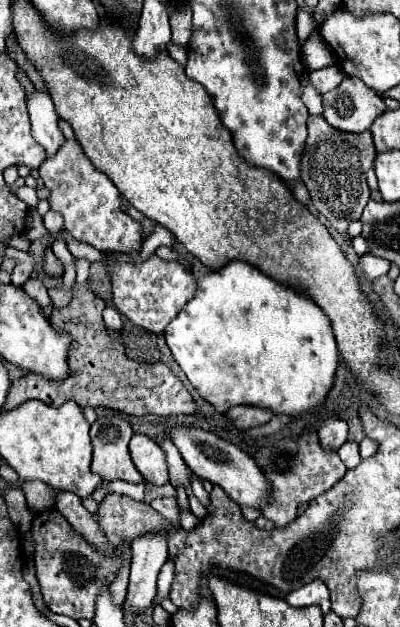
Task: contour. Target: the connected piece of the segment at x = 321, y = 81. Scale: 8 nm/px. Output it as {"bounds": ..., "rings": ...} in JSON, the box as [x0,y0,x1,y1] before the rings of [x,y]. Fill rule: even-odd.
{"bounds":[309,65,345,95],"rings":[[[333,65],[333,67],[325,67],[321,71],[309,73],[309,79],[311,79],[313,87],[317,89],[317,93],[323,95],[327,91],[333,91],[333,87],[337,87],[345,79],[345,73],[341,71],[339,65]]]}

